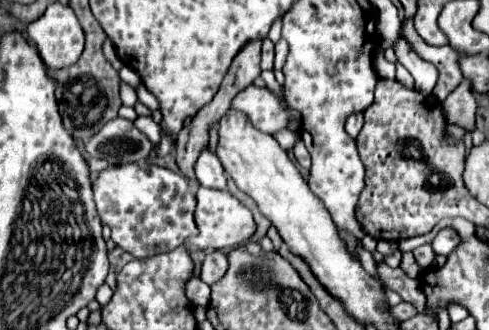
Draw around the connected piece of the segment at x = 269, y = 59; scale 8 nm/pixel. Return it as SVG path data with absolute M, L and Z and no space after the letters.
M263 39L263 51L261 51L261 69L273 69L273 57L275 49L269 39Z

